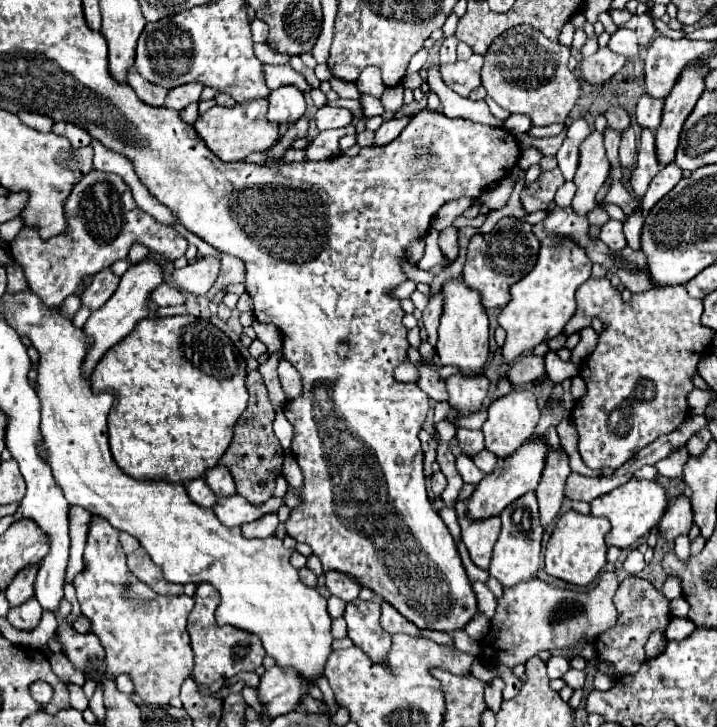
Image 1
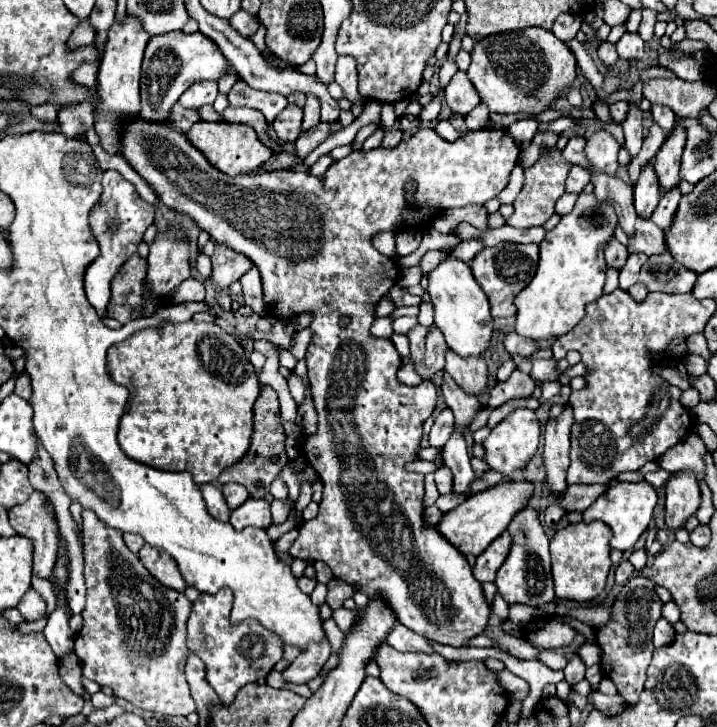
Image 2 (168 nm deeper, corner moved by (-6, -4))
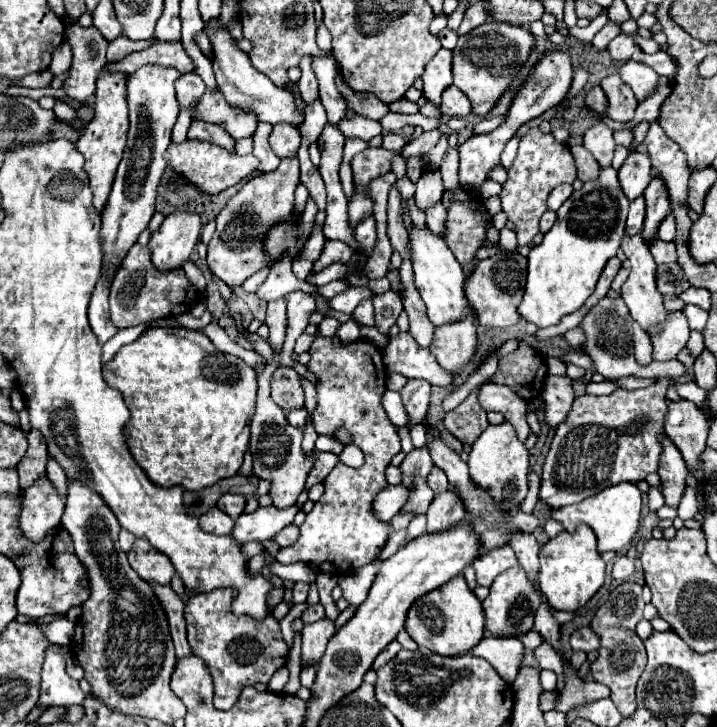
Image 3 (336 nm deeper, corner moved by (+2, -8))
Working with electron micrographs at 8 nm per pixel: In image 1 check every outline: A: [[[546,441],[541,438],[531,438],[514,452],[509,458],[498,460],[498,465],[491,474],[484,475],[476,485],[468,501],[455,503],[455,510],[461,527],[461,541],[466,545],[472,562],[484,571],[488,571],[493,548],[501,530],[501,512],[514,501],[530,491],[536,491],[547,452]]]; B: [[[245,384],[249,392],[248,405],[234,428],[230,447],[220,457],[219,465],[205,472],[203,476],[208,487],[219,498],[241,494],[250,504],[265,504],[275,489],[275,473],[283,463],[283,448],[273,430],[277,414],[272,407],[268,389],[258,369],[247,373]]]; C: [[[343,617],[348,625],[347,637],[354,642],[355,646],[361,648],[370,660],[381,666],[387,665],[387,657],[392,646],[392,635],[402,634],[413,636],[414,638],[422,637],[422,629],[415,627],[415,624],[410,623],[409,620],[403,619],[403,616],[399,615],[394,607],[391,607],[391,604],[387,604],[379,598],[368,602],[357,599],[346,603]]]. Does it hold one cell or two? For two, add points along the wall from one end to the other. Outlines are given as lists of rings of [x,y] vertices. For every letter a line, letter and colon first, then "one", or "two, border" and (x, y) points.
A: two, border (466, 501), (465, 515), (468, 518), (486, 519), (493, 516), (498, 517)
B: two, border (219, 465), (222, 465), (229, 472), (237, 492)
C: two, border (381, 600), (379, 623), (391, 637)

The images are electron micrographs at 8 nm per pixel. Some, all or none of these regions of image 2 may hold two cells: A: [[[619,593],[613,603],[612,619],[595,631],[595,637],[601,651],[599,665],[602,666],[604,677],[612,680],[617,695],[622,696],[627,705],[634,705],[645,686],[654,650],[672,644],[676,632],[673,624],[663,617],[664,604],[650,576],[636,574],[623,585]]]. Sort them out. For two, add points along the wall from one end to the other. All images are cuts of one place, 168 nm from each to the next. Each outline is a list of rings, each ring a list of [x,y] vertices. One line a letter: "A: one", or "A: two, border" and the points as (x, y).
A: two, border (662, 616), (653, 626), (652, 630), (652, 646), (655, 649)

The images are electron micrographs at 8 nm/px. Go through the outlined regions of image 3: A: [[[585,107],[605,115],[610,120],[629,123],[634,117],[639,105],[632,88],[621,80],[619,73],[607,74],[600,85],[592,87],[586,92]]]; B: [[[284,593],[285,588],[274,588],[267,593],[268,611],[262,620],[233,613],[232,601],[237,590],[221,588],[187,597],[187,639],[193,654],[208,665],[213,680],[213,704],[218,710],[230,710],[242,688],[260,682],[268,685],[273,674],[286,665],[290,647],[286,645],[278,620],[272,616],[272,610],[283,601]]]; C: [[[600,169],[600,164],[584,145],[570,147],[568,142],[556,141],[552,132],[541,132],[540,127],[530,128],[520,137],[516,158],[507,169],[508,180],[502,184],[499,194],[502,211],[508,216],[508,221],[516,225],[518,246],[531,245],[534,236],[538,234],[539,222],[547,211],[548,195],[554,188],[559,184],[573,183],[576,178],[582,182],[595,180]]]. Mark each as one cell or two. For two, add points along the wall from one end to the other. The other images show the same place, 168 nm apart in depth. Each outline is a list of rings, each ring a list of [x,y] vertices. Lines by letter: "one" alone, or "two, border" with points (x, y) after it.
A: two, border (600, 85), (606, 101), (604, 114)
B: one
C: two, border (570, 147), (574, 162), (577, 177)

